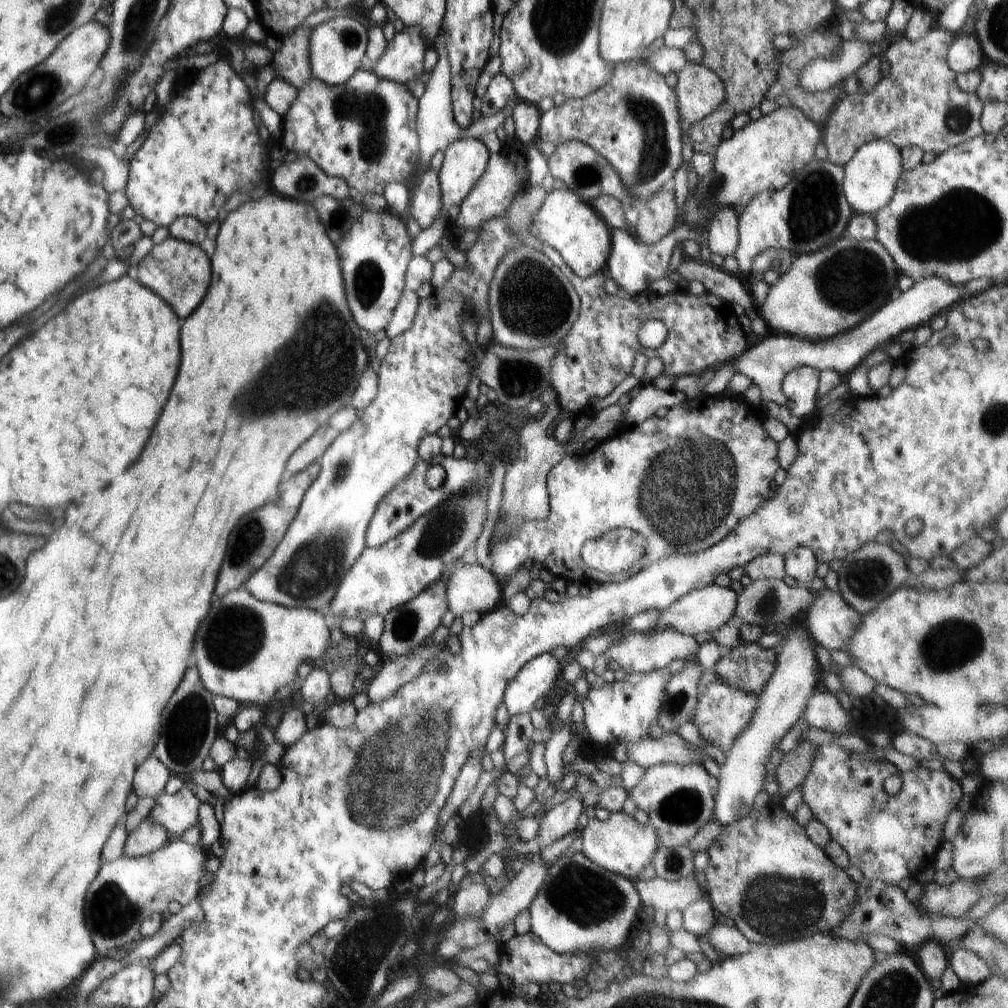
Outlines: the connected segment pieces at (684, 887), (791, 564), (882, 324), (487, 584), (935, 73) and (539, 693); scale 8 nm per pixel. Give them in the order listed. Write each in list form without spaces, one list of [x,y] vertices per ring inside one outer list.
[[[658,876],[652,880],[639,880],[634,884],[641,905],[668,913],[672,910],[684,911],[697,899],[708,898],[694,877],[668,881]]]
[[[797,547],[783,556],[785,572],[799,582],[799,587],[809,589],[817,575],[817,559],[805,547]]]
[[[927,277],[921,282],[914,283],[914,286],[907,292],[896,292],[896,296],[893,296],[885,306],[882,306],[872,317],[869,317],[850,331],[845,331],[837,336],[820,340],[796,338],[792,335],[784,336],[784,334],[782,336],[768,336],[766,334],[757,342],[754,342],[752,346],[748,346],[748,349],[738,359],[732,360],[731,363],[735,364],[734,368],[736,369],[736,373],[748,377],[752,383],[758,386],[762,394],[762,402],[772,401],[778,405],[786,406],[788,400],[782,393],[781,385],[786,374],[789,374],[793,369],[806,366],[817,369],[819,372],[834,370],[836,373],[848,374],[848,372],[856,370],[870,352],[893,342],[893,339],[896,339],[896,336],[899,336],[905,330],[926,325],[933,316],[937,316],[939,313],[944,312],[944,310],[948,311],[950,306],[966,297],[962,292],[962,287],[963,285],[953,286],[949,283],[944,283],[937,277]]]
[[[459,560],[445,580],[447,608],[460,618],[471,611],[491,612],[502,601],[502,584],[487,566],[464,564]]]
[[[935,25],[922,39],[910,41],[905,37],[902,37],[901,39],[896,39],[892,44],[890,44],[889,48],[886,50],[886,60],[893,68],[892,76],[890,78],[883,77],[872,92],[854,92],[851,94],[845,94],[835,103],[833,109],[829,113],[829,116],[822,128],[822,142],[828,148],[828,160],[836,165],[844,167],[852,159],[852,156],[854,156],[855,151],[858,150],[858,148],[861,148],[865,143],[870,143],[876,140],[888,142],[898,150],[904,149],[905,147],[917,147],[920,148],[923,153],[933,152],[938,156],[942,152],[961,144],[963,141],[971,140],[972,138],[983,134],[984,130],[981,126],[981,113],[984,106],[983,103],[978,99],[978,96],[975,93],[960,91],[960,88],[957,86],[956,74],[948,67],[946,56],[948,48],[952,42],[953,34],[946,31],[939,25]]]
[[[545,653],[530,660],[516,674],[504,690],[502,700],[510,717],[530,712],[535,702],[558,684],[562,664]]]

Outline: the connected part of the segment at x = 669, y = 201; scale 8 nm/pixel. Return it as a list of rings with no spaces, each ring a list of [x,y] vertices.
[[[659,191],[648,201],[638,202],[635,207],[639,218],[632,234],[638,242],[646,245],[655,244],[673,232],[680,219],[672,191]]]

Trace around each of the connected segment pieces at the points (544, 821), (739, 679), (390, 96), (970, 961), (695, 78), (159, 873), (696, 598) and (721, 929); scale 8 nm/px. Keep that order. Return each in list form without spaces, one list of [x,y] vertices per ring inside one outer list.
[[[571,796],[562,804],[554,806],[541,818],[538,837],[532,841],[518,842],[516,850],[523,855],[541,854],[543,849],[556,840],[573,833],[584,810],[583,803],[580,798]]]
[[[744,643],[722,656],[713,668],[718,680],[746,693],[759,694],[771,678],[777,655],[758,643]]]
[[[359,69],[345,84],[328,85],[319,79],[313,77],[297,90],[297,96],[292,102],[287,114],[281,120],[281,138],[284,146],[288,151],[302,152],[310,158],[324,173],[342,178],[349,188],[358,191],[372,191],[378,184],[385,186],[387,183],[403,183],[407,184],[408,180],[412,180],[414,170],[417,166],[419,139],[415,130],[416,118],[418,113],[418,104],[416,98],[411,94],[405,85],[392,83],[390,80],[377,79],[372,70]]]
[[[964,948],[954,949],[951,954],[949,965],[961,982],[974,986],[991,976],[988,966],[976,954]]]
[[[688,62],[677,75],[675,87],[679,117],[690,128],[714,112],[724,101],[720,78],[702,64]]]
[[[171,837],[163,848],[142,857],[124,857],[104,860],[100,868],[100,880],[88,888],[88,928],[92,928],[91,940],[96,940],[96,952],[100,957],[106,950],[120,948],[130,943],[140,942],[140,925],[153,912],[168,915],[168,905],[176,901],[186,907],[193,902],[199,892],[198,880],[205,870],[208,851],[200,844],[190,845],[180,838]]]
[[[715,583],[706,587],[692,590],[682,596],[671,608],[661,612],[656,630],[674,628],[681,634],[686,634],[694,638],[702,639],[706,635],[712,635],[720,628],[723,628],[731,620],[734,620],[738,596],[730,588],[722,588]]]
[[[717,922],[703,937],[708,940],[721,957],[739,956],[746,953],[752,944],[734,926],[724,926],[724,924]]]

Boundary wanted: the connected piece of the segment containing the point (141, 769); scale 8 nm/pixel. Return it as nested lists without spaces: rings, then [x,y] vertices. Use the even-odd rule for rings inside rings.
[[[152,754],[138,766],[134,774],[134,793],[138,797],[159,797],[172,774]]]

